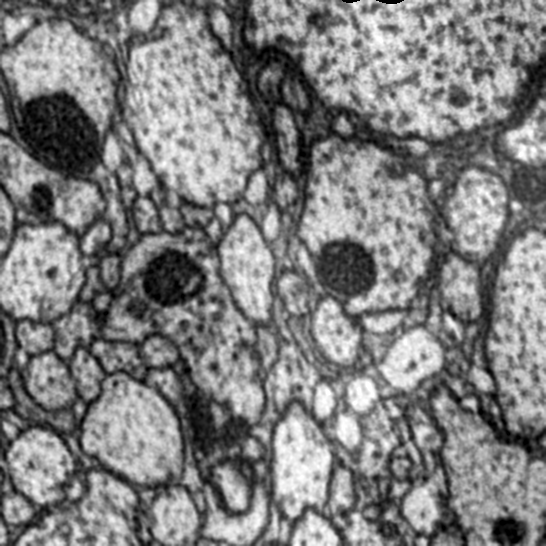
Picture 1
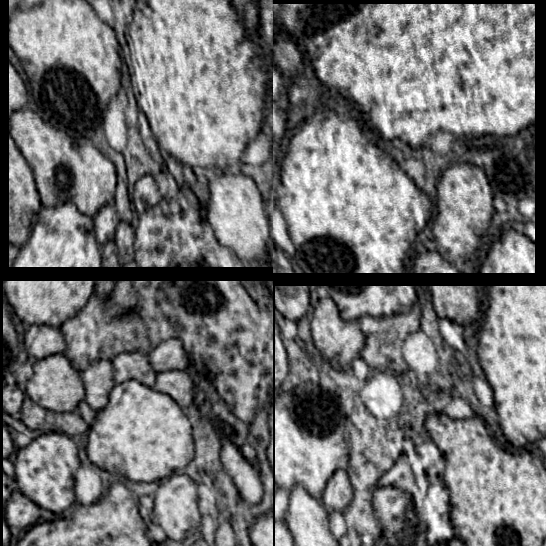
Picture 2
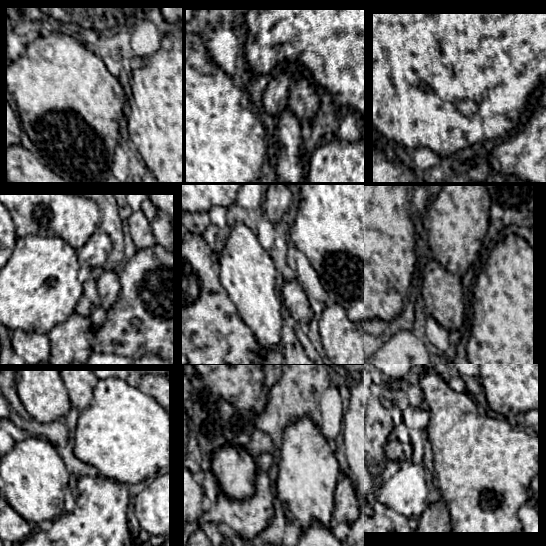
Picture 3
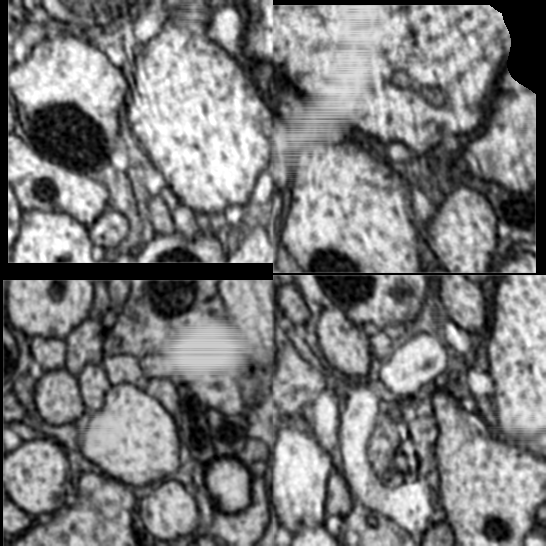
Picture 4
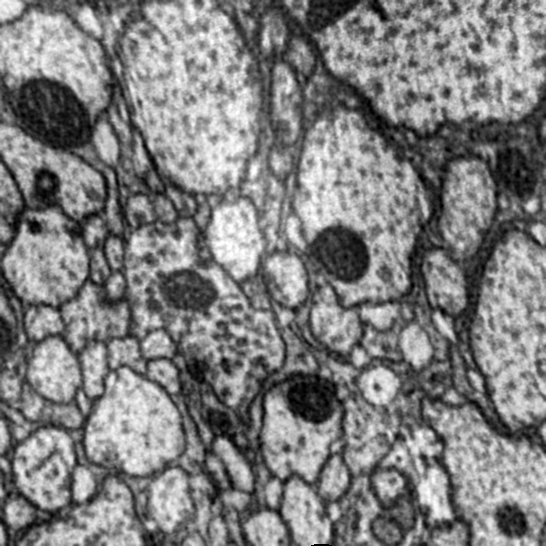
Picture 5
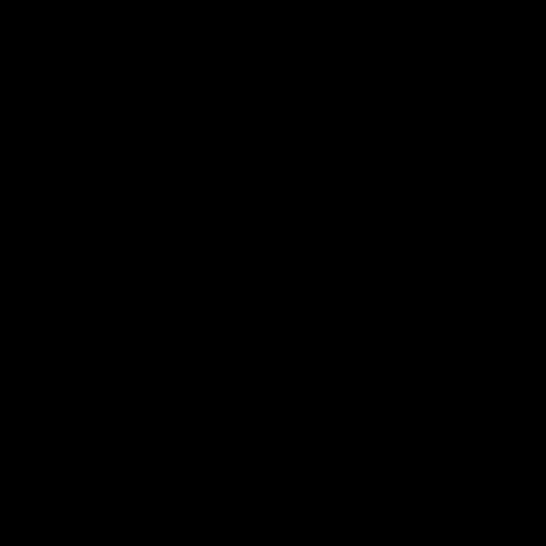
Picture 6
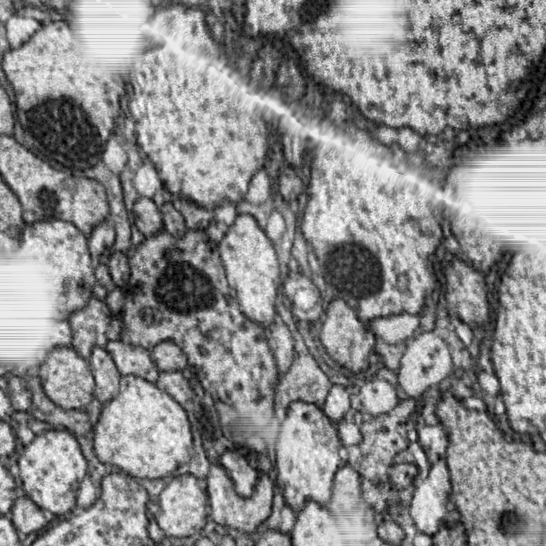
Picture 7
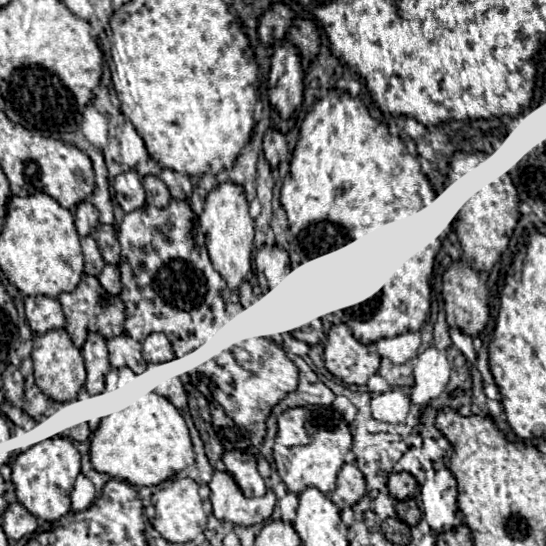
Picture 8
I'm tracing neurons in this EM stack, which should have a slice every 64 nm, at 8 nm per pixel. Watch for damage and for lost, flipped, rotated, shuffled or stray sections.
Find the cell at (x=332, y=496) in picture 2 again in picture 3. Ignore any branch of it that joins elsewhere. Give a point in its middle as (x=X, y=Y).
(x=346, y=510)

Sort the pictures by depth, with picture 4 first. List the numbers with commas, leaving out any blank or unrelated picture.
4, 3, 1, 7, 8, 5, 2

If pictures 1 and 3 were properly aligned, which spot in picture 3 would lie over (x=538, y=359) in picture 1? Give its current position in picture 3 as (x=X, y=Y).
(x=515, y=362)

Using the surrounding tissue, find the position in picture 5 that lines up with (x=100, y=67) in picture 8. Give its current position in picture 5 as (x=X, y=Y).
(x=112, y=88)

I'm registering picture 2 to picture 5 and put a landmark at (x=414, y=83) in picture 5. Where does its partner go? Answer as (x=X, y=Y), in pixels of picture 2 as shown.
(x=409, y=99)

